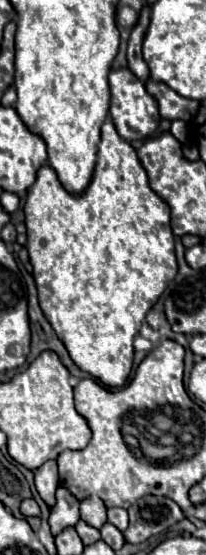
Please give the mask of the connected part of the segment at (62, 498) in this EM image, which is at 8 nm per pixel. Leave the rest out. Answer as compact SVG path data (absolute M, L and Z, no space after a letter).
M58 487L56 489L56 503L50 507L50 529L56 535L64 527L74 527L80 519L80 501L66 489Z

